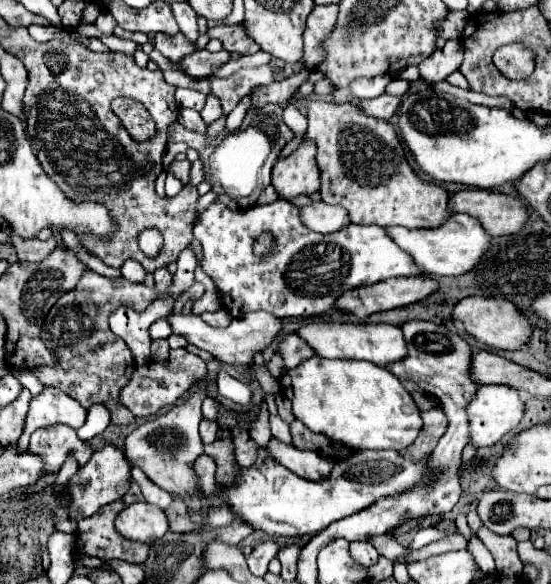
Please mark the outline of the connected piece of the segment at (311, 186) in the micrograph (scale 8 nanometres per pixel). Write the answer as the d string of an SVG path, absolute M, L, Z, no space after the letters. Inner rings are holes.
M302 139L300 147L272 167L272 185L280 199L312 195L320 189L320 171L314 159L314 143Z

